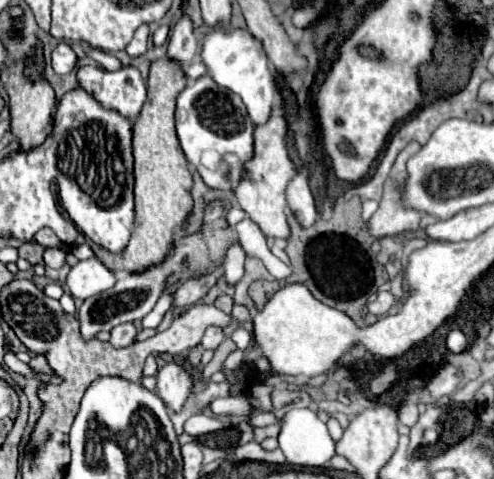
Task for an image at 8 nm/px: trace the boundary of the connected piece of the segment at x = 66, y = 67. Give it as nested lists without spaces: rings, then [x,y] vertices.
[[[59,43],[53,49],[53,69],[55,73],[71,73],[77,65],[77,55],[69,43]]]

